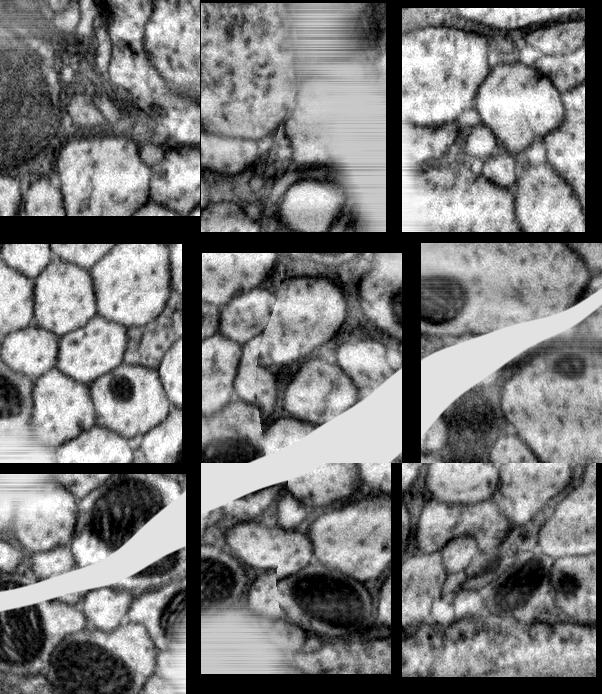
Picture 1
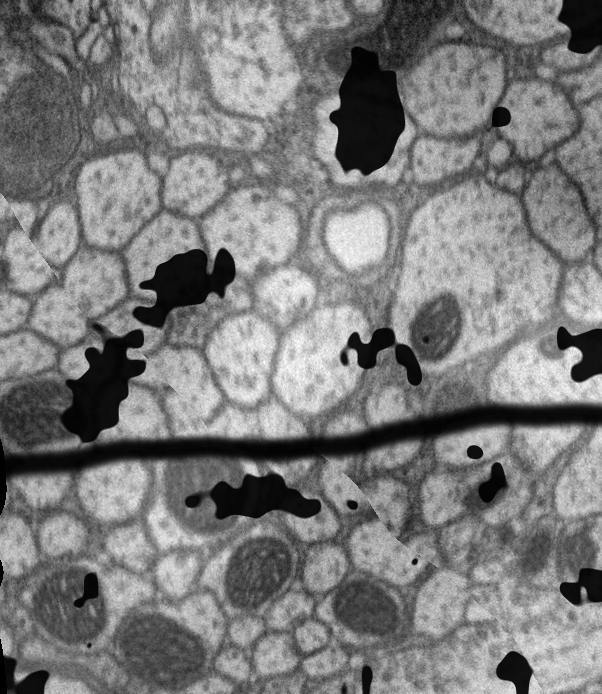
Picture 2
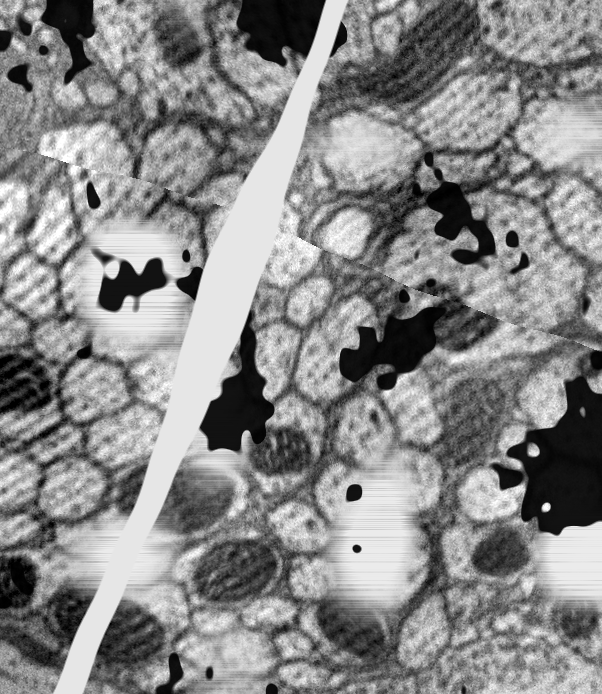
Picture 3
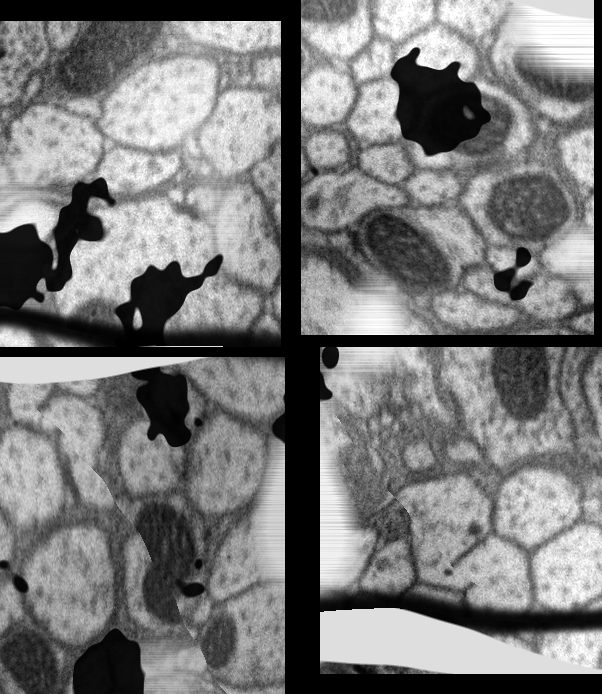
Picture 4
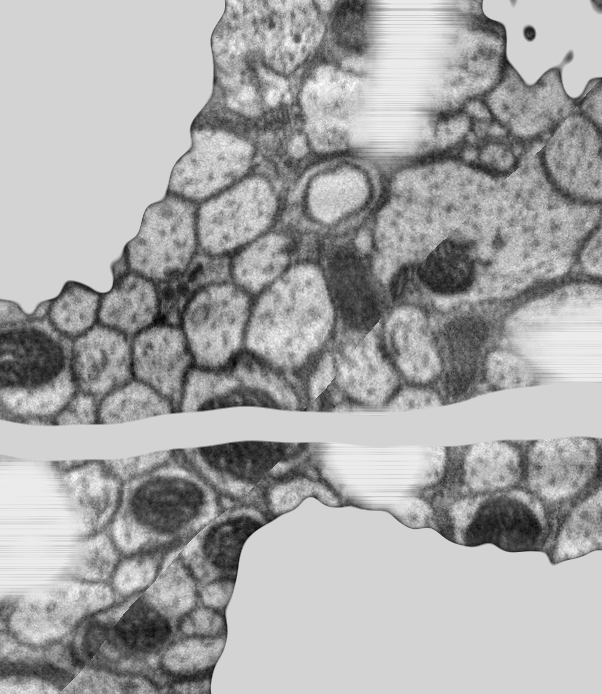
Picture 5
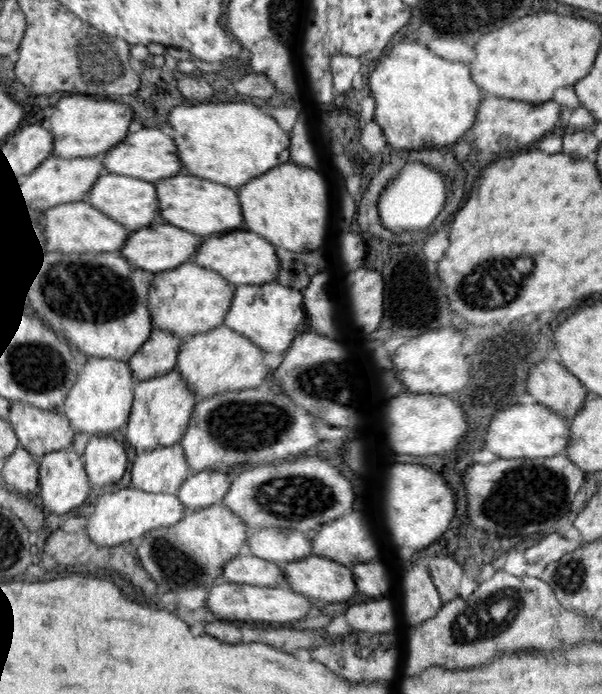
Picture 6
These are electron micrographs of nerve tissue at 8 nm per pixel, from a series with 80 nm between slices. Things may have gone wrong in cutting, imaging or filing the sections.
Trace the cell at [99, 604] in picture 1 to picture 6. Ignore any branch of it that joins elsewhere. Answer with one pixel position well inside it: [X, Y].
[203, 489]

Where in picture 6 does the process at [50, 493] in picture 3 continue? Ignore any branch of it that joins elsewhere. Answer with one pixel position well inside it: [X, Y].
[162, 412]

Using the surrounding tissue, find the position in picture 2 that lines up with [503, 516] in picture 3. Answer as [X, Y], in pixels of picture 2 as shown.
[490, 453]

